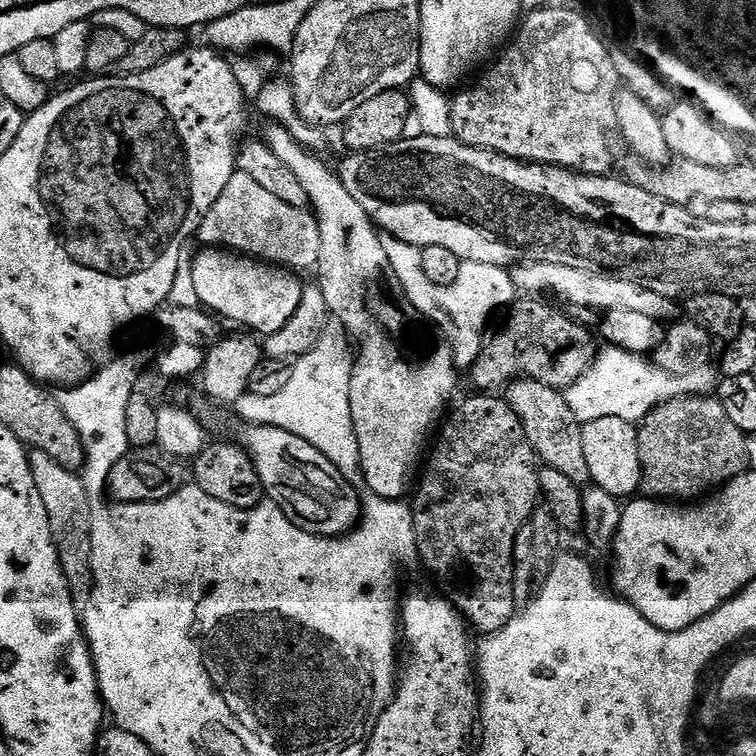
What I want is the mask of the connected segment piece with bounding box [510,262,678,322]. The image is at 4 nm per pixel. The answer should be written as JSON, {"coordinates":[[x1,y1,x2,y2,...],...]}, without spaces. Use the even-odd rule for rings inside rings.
{"coordinates":[[525,262,515,265,510,273,515,287,521,293,544,294,540,292,549,288,550,291,564,300,569,300,572,304,597,308,597,313,600,314,610,310,635,310,638,314,646,314,661,322,675,321,678,316,677,301,666,298,662,294,654,294,654,290,646,290,638,282,626,282,626,278,607,276,604,272,578,270,574,266,558,266,550,262,538,262,537,264]]}

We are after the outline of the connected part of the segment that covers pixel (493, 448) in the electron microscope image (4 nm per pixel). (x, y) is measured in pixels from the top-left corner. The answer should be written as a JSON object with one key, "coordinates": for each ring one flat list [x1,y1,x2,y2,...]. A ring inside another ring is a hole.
{"coordinates":[[475,394,469,400,464,400,460,405,457,403,451,409,450,415,443,421,439,429,440,441,436,444,436,449,427,457,428,469,423,469,422,475,418,480,418,487,415,489,416,500,414,499,414,530,416,531,416,551,418,553,419,563,424,563,428,567,428,572,434,579,440,583,439,591,443,593,446,599,460,611,460,615,473,629,476,628,480,634,497,632,502,630,512,621,513,616,517,615,518,605,514,596,514,570,515,570,515,539,518,538,518,532,522,530,524,524,531,521,534,513,537,511,538,501,541,499,540,494,540,468,538,467,538,457,535,450,530,446,526,438,526,430,522,430,522,422,518,414,508,405,507,399,501,398,496,394]]}

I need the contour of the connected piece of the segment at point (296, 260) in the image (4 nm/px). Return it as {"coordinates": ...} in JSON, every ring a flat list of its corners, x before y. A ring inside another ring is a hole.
{"coordinates":[[239,170,226,182,226,190,218,194,218,202,210,206,210,214,200,224,199,243,204,246,215,246,231,250,270,264,279,264,289,270,300,268,315,269,320,263,320,221,308,208,286,206,274,194,269,194,263,186,258,186,250,174,242,174]]}

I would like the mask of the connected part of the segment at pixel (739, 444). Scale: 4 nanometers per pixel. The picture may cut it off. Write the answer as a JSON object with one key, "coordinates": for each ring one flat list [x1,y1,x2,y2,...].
{"coordinates":[[689,394,660,404,642,421,638,431,644,466,642,492,645,497,692,502,715,493,749,471,749,437,738,430,734,422,730,422,719,399,711,395]]}

